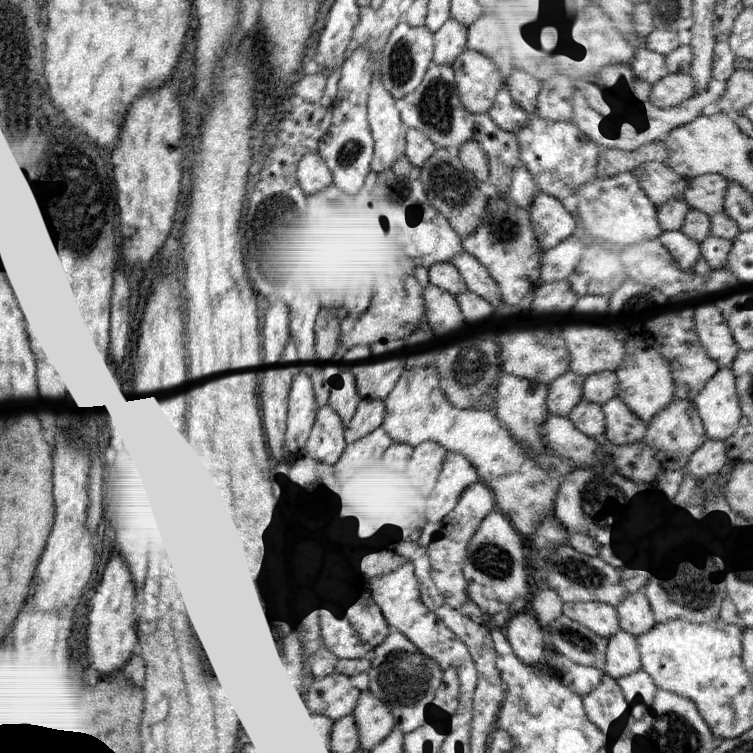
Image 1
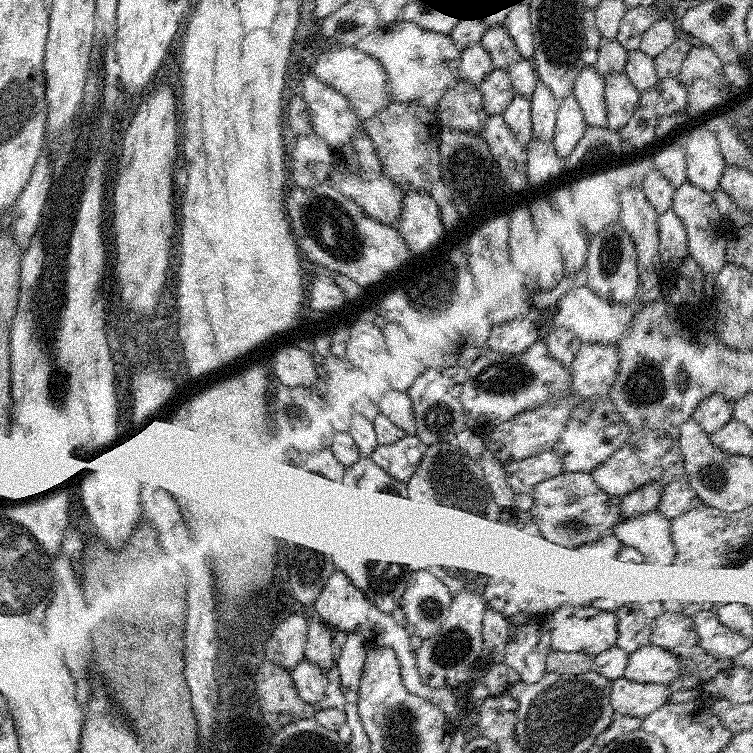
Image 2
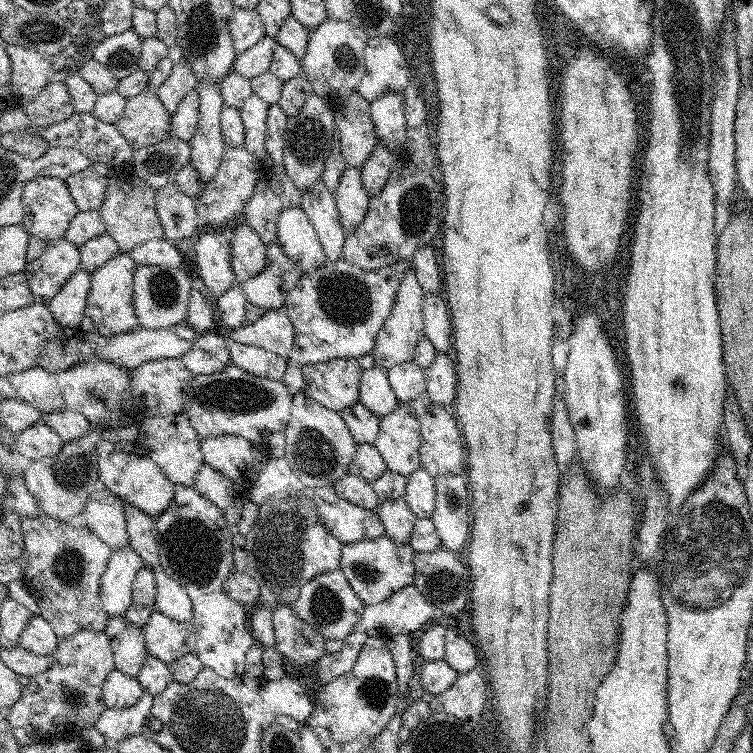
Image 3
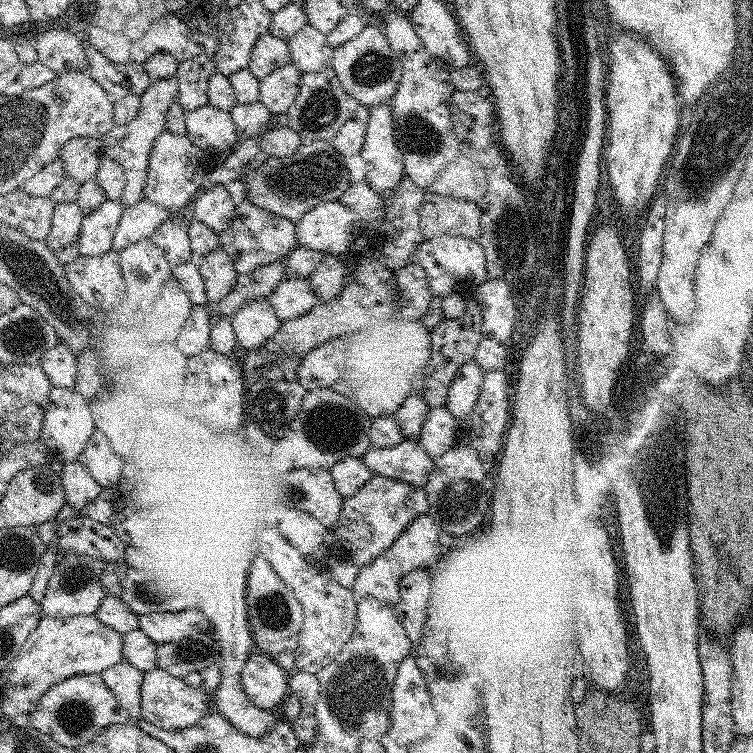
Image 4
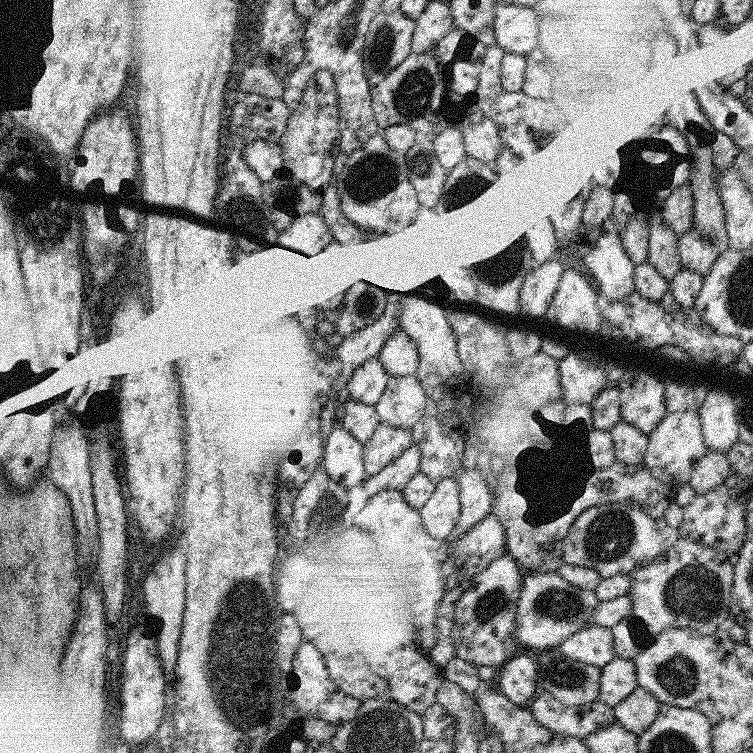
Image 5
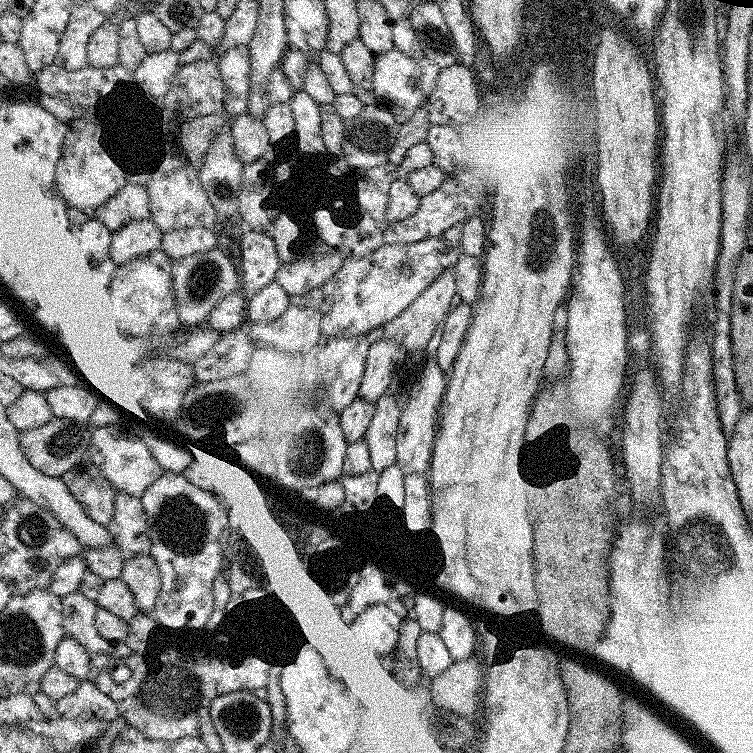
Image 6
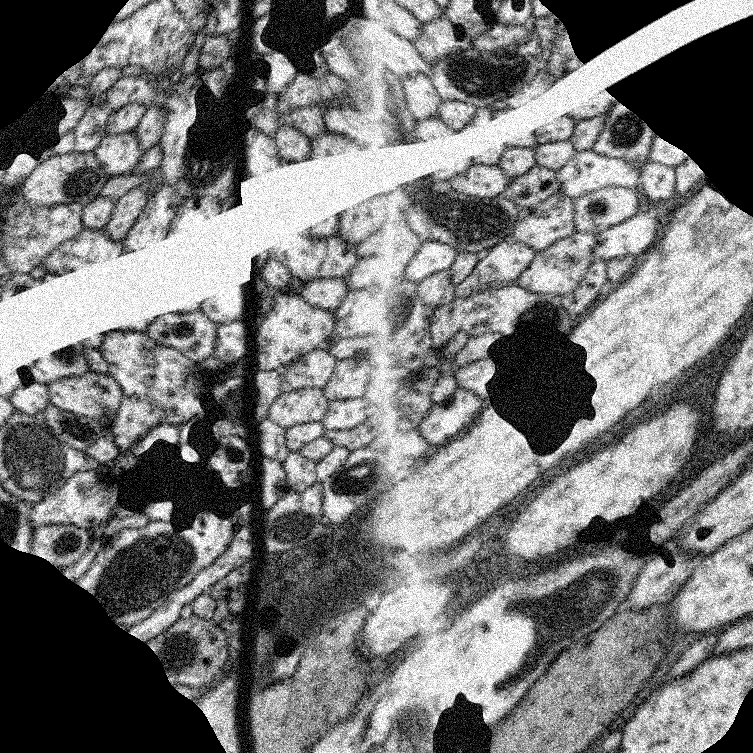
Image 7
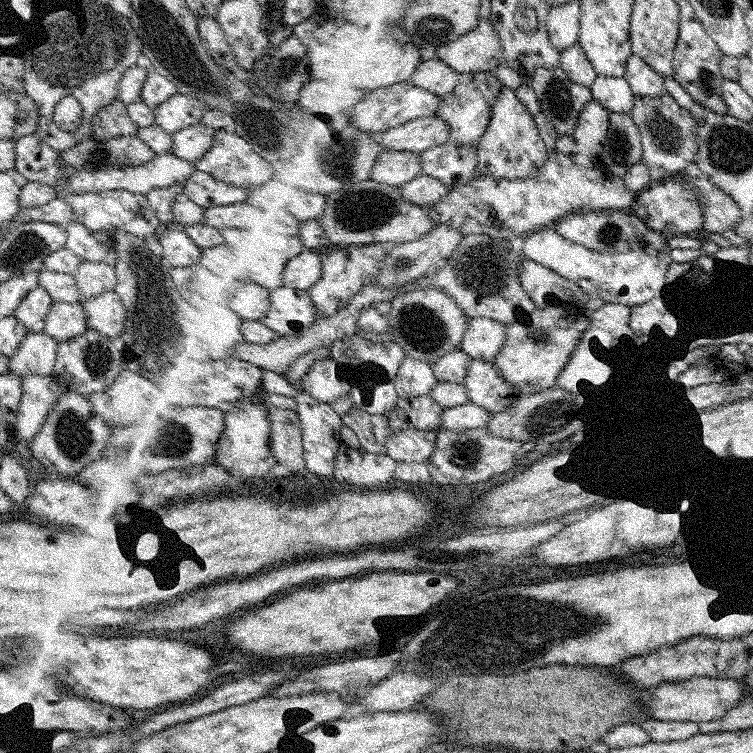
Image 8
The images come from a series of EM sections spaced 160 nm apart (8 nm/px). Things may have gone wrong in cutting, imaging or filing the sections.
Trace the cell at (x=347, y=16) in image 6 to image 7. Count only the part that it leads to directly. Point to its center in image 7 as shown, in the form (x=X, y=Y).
(x=595, y=102)

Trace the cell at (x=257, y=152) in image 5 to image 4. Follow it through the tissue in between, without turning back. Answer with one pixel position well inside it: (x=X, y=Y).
(x=463, y=180)

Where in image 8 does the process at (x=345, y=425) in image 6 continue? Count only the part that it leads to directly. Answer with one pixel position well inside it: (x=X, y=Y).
(x=353, y=353)

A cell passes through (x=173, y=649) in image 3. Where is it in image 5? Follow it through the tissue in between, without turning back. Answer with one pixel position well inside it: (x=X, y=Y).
(x=596, y=647)

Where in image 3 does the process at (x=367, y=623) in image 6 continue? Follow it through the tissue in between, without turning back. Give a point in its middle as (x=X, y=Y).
(x=346, y=715)

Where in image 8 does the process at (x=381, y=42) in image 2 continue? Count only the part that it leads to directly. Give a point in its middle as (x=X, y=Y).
(x=38, y=393)

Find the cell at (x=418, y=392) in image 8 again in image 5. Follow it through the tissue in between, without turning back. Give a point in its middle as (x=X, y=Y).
(x=402, y=402)

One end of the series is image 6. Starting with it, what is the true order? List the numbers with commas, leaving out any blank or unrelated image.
6, 3, 2, 7, 8, 4, 1, 5

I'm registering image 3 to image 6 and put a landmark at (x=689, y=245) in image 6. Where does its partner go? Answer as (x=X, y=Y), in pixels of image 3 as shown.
(x=674, y=209)

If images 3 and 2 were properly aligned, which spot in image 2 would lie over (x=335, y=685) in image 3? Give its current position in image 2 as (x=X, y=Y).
(x=420, y=701)

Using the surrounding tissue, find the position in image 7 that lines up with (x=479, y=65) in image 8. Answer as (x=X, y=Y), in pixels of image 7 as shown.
(x=68, y=232)

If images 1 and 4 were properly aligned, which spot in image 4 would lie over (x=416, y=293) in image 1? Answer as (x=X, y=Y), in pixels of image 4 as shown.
(x=352, y=278)

